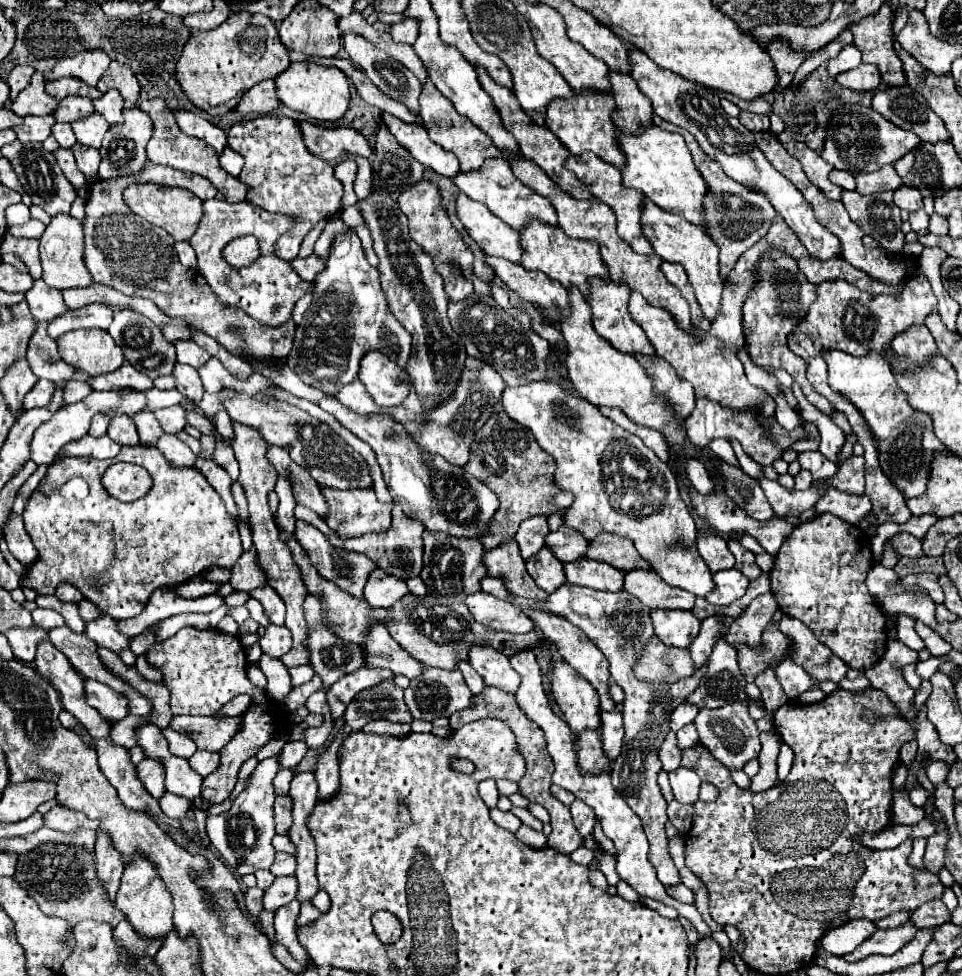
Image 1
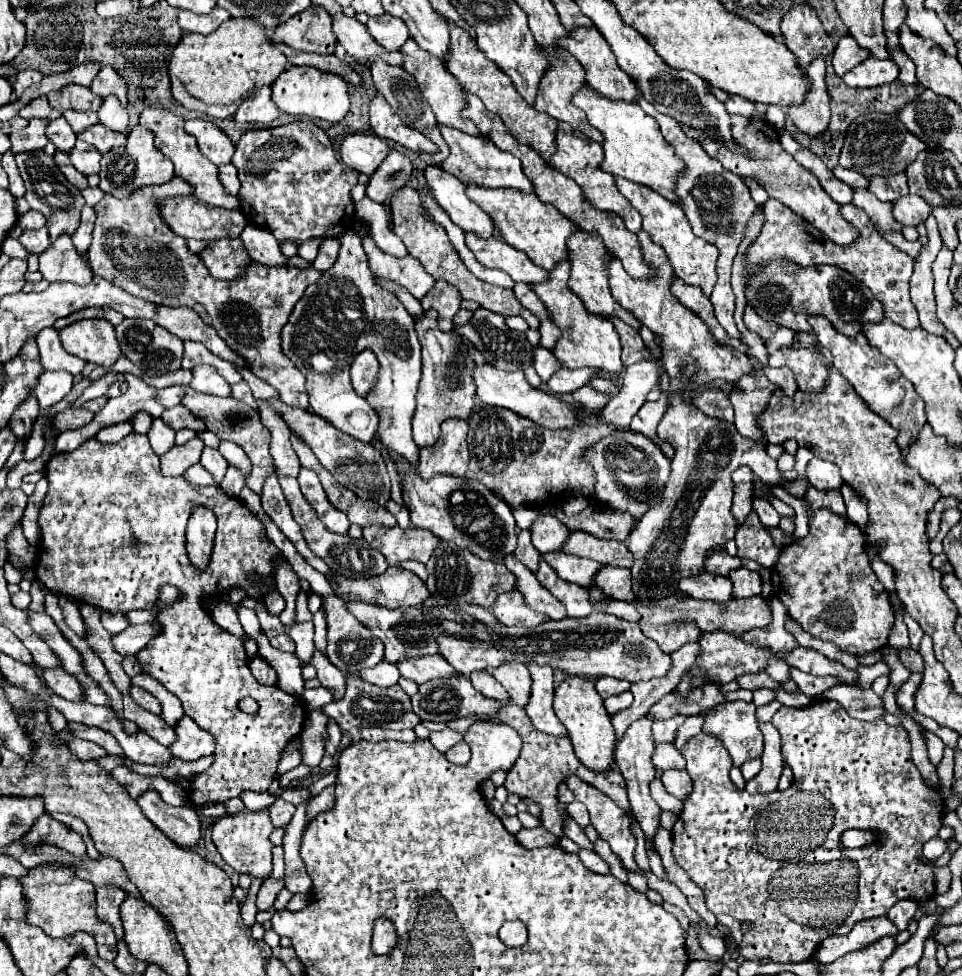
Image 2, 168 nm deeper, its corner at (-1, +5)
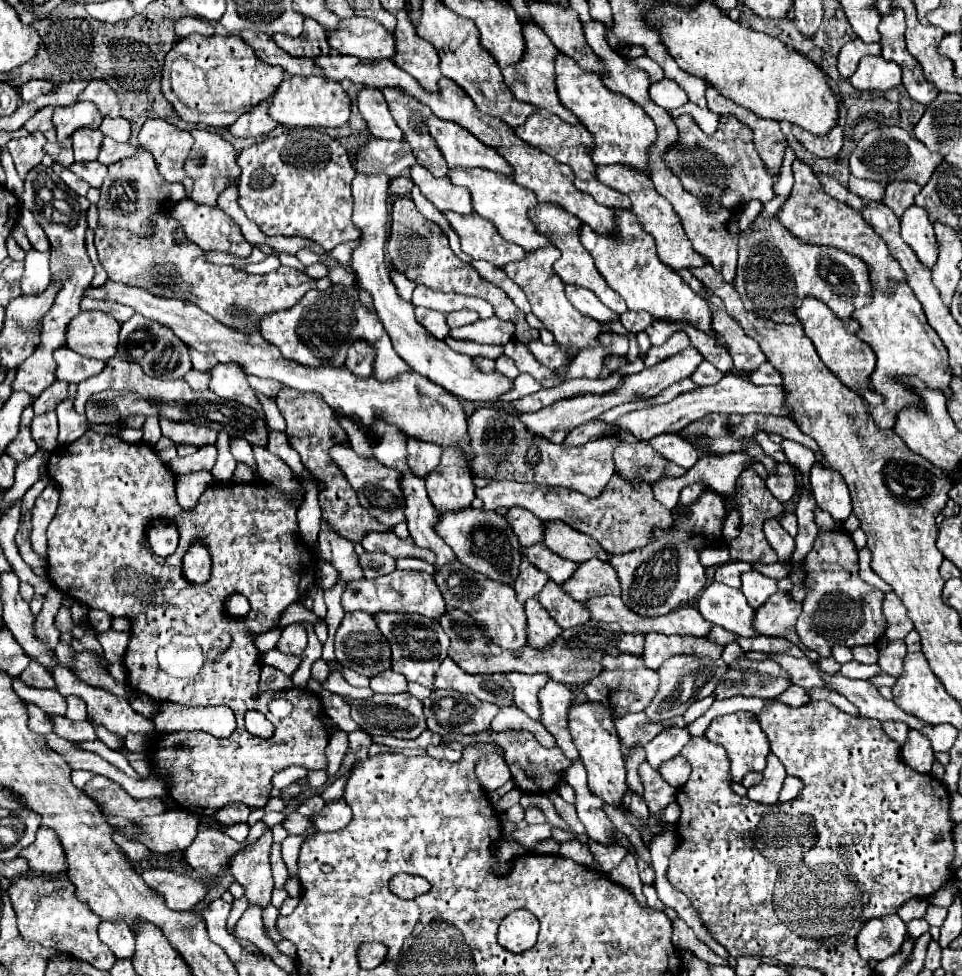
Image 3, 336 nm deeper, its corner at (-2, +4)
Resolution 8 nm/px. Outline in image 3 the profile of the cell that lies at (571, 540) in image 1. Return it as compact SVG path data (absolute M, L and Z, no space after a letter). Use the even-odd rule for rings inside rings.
M511 507L505 515L507 525L517 535L521 545L541 543L543 541L543 523L523 507Z

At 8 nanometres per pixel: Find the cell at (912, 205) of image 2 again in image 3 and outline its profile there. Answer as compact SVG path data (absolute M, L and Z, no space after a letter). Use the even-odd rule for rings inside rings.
M913 205L907 209L907 213L901 219L901 237L915 251L917 259L927 269L933 269L933 265L937 263L939 251L935 249L933 225L929 223L927 213L921 207Z

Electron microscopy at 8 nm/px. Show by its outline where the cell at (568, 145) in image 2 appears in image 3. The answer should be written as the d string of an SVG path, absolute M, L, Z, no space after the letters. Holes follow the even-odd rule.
M533 111L533 113L527 117L527 121L525 121L523 125L515 127L515 135L521 137L521 139L523 139L525 143L529 143L531 147L537 147L537 149L541 149L543 153L551 155L553 159L557 159L557 161L569 165L569 167L573 169L573 173L575 173L575 187L577 187L579 191L591 195L597 203L607 205L607 207L627 207L627 209L631 207L627 195L623 195L623 193L619 193L619 191L615 191L615 189L611 189L611 187L607 187L607 185L603 185L603 183L599 183L599 181L595 179L595 165L591 163L591 157L589 157L589 151L591 151L591 147L593 147L593 139L591 139L589 131L587 131L581 123L571 125L571 123L561 121L561 119L559 119L557 115L553 115L553 113L543 113L543 115L541 115L541 111Z

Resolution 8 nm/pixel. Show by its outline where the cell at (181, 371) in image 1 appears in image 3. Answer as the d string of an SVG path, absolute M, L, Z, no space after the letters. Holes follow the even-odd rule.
M217 363L211 369L211 387L213 393L217 393L223 399L231 399L237 401L241 405L251 407L253 411L257 411L263 417L263 407L253 391L253 387L247 381L247 375L243 371L241 365L237 363Z

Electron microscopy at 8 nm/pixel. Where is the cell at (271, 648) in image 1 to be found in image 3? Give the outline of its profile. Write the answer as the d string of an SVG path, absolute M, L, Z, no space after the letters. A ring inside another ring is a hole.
M295 623L295 625L287 625L281 633L281 639L277 643L277 649L289 655L301 655L307 647L307 633L305 633L305 625L303 623Z

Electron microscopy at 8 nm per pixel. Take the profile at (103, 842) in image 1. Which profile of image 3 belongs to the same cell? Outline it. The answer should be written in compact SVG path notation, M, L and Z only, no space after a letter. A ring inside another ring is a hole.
M101 921L99 939L115 953L117 959L131 959L135 955L135 935L127 923Z

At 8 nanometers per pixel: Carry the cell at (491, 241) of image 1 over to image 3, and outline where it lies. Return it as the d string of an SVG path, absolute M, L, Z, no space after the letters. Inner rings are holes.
M413 165L411 167L411 179L421 189L421 193L439 209L439 211L455 211L461 215L471 213L471 199L469 191L463 187L451 185L447 177L435 179L425 167Z

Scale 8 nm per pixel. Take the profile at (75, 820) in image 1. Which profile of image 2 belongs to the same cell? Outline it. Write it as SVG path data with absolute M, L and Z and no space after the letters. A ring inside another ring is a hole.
M42 814L32 830L24 836L26 844L38 844L38 842L52 842L76 856L84 856L86 854L86 844L84 838L76 832L72 832L66 824L50 818L48 814Z

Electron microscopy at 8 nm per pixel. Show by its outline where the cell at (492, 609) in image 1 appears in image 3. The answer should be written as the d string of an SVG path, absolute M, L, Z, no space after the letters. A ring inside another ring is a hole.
M529 599L525 603L525 613L527 613L527 631L529 631L527 643L537 651L545 651L563 633L563 629L559 629L555 619L551 619L547 611L543 611L537 599Z

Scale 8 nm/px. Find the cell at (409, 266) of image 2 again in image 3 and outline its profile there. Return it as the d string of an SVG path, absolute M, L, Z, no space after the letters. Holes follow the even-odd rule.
M417 285L415 289L413 305L415 307L423 305L427 309L441 311L441 313L451 313L457 309L471 309L471 311L475 309L481 319L493 317L493 307L479 297L467 297L459 293L439 293L439 291L431 291L429 287L421 287L421 285Z

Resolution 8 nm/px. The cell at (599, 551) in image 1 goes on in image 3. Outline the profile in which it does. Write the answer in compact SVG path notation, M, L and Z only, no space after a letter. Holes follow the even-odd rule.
M543 521L543 545L559 557L575 563L583 563L591 557L601 561L609 559L609 555L605 555L593 537L575 531L563 521Z

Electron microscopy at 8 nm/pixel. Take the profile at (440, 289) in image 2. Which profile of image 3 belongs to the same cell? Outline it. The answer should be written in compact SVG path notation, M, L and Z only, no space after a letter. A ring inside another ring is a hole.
M415 307L415 317L433 337L445 339L449 335L449 327L445 323L445 313L431 311L431 309L425 309L425 307Z

